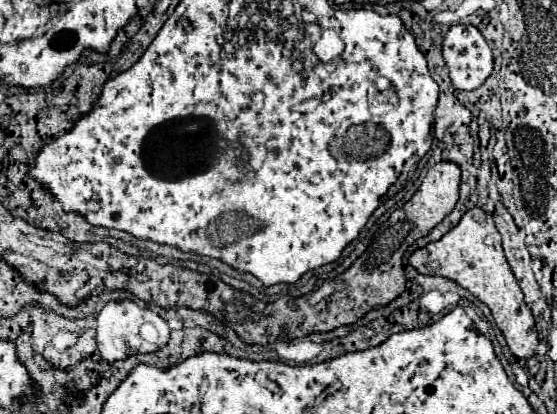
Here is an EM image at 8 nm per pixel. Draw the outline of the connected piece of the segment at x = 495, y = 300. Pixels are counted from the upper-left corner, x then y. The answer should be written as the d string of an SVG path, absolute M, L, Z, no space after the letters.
M480 208L468 210L462 220L444 234L438 242L432 242L424 248L418 248L410 258L408 264L416 268L420 274L430 276L442 276L448 280L454 280L468 292L472 292L480 302L484 302L494 320L496 326L502 330L510 352L516 358L530 358L536 354L538 346L538 334L534 328L534 318L530 308L524 302L524 294L520 286L516 284L516 278L504 258L500 234L494 226L494 220L490 214L486 214Z

